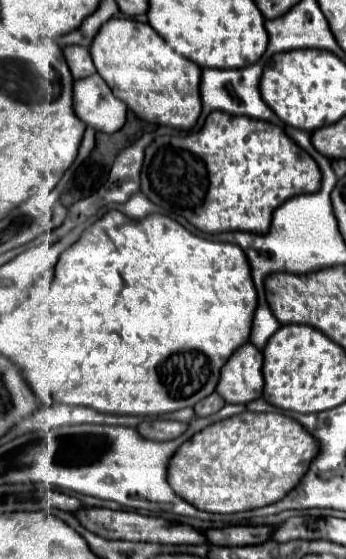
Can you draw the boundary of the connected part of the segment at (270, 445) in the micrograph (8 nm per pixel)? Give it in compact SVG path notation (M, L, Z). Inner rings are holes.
M242 412L204 428L192 440L184 442L170 460L168 480L180 498L206 512L234 514L262 508L296 488L318 456L316 442L290 416L278 412Z

